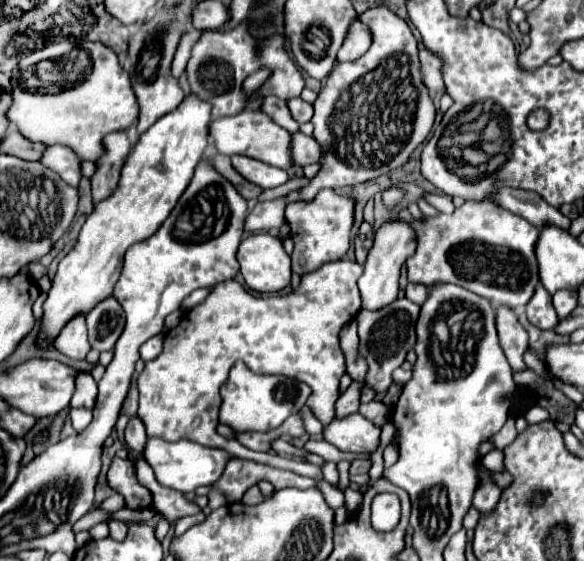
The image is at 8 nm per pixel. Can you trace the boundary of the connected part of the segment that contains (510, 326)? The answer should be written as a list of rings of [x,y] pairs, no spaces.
[[[504,306],[496,310],[496,330],[508,364],[512,366],[512,370],[522,370],[522,354],[528,350],[528,332],[516,320],[514,310]]]

